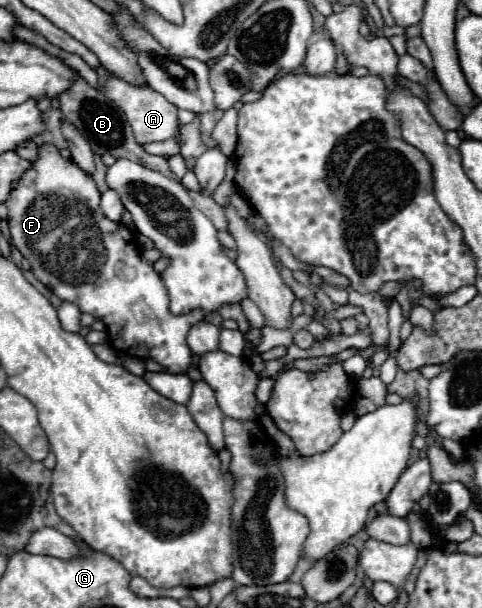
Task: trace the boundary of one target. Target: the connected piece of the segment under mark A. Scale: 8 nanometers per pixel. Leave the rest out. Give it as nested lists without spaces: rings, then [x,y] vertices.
[[[110,74],[108,82],[104,84],[104,94],[106,94],[106,98],[110,98],[110,102],[114,102],[126,114],[126,120],[132,126],[132,132],[134,132],[134,138],[138,144],[162,142],[162,140],[170,140],[178,134],[176,106],[172,102],[168,102],[162,94],[152,90],[150,86],[134,86],[134,84],[128,84],[126,80]]]

